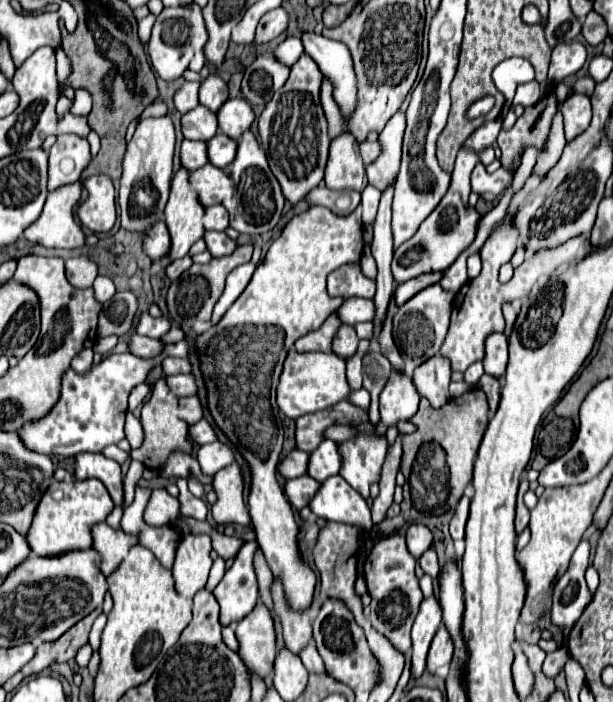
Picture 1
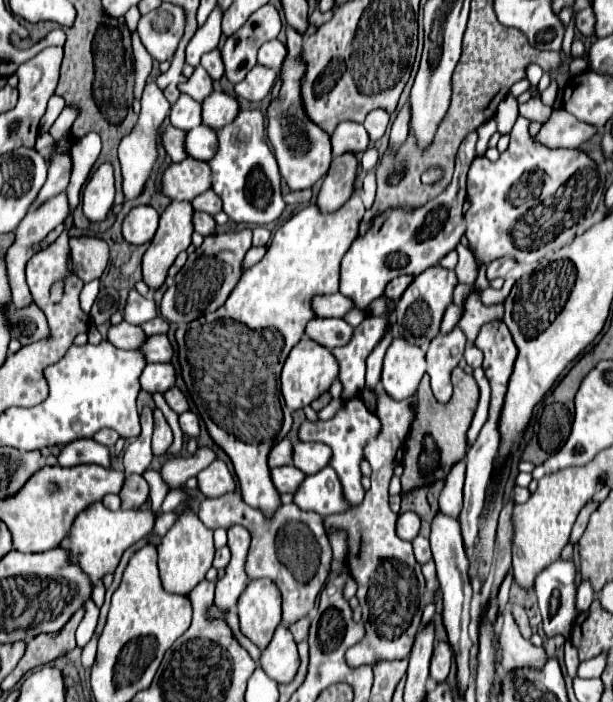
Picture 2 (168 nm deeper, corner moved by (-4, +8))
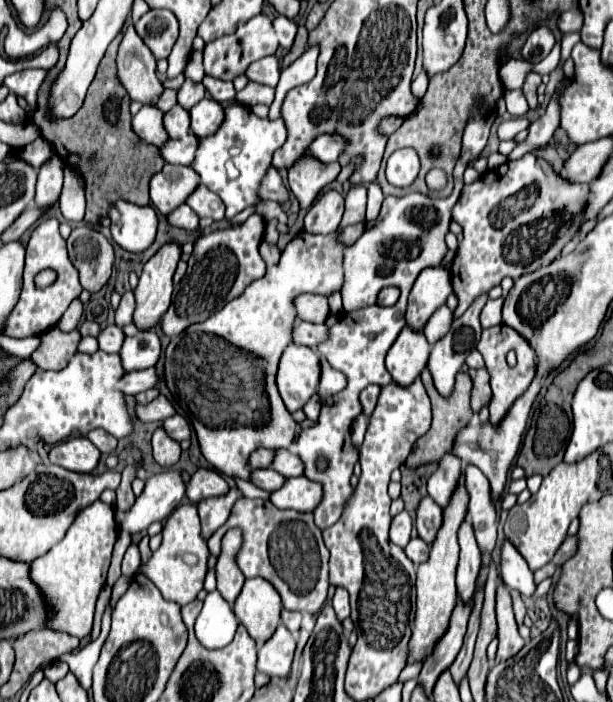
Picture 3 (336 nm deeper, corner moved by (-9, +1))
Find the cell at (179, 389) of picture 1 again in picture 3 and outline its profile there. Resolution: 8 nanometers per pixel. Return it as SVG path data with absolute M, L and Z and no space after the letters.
M147 368L147 370L139 370L139 372L129 372L123 376L119 388L125 394L139 394L139 392L147 392L151 388L157 388L159 384L159 374L155 368Z

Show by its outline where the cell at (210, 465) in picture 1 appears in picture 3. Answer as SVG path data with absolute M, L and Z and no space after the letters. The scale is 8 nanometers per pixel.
M167 470L151 476L145 482L145 490L135 498L135 504L127 512L115 512L117 524L129 534L147 530L149 524L165 520L185 498L183 470Z

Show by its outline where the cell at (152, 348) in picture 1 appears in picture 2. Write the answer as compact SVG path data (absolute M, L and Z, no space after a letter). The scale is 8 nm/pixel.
M126 321L108 327L108 341L118 349L138 349L138 345L142 345L142 337L144 331Z

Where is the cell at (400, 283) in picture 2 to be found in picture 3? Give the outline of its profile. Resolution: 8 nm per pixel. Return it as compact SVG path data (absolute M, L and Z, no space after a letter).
M391 286L391 288L383 288L383 290L379 292L377 304L379 304L379 306L393 306L397 300L399 300L399 288Z

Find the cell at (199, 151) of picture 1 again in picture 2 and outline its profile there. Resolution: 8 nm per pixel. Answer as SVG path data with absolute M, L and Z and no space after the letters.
M166 125L166 127L162 127L160 135L162 135L162 139L160 139L162 147L172 157L172 161L182 161L186 157L186 151L182 149L182 137L186 133L180 129L174 129L172 125Z

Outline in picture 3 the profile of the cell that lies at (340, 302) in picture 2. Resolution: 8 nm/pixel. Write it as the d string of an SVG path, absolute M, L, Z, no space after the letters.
M303 294L295 300L295 310L299 320L313 324L325 324L325 320L329 318L329 302L325 296Z

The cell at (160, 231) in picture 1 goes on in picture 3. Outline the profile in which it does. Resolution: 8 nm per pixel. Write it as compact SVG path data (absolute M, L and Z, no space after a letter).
M119 200L111 210L113 240L127 252L145 252L157 234L157 216L151 206L137 206Z

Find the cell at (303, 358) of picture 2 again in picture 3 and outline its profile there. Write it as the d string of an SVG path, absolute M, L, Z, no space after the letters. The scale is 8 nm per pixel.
M289 344L281 356L277 372L277 388L293 414L301 410L313 394L317 394L321 382L321 360L319 354L307 346Z

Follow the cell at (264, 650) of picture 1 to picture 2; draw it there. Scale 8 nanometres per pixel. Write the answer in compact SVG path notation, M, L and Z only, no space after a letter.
M266 577L250 579L238 599L240 631L258 647L264 649L280 623L280 593Z

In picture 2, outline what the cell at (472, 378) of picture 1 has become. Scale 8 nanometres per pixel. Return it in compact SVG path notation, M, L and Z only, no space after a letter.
M470 345L468 349L466 349L466 353L464 353L464 359L466 359L466 363L470 365L470 367L480 367L482 365L482 351L478 349L478 347L474 347L474 345Z

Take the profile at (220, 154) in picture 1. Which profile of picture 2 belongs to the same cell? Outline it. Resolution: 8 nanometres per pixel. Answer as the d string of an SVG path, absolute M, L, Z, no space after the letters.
M198 125L186 133L184 139L186 155L198 161L208 161L214 155L214 149L218 149L218 139L214 129L206 129L206 125Z

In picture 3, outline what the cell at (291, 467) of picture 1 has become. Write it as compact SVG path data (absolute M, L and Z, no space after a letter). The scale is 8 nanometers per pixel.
M259 448L251 454L249 458L249 466L251 468L271 468L271 460L275 456L275 450L265 450L265 448Z

